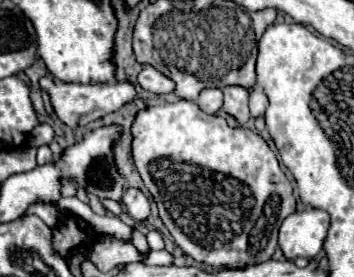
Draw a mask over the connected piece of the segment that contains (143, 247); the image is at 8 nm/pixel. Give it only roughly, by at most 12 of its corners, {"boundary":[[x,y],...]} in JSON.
{"boundary":[[132,227],[128,239],[144,257],[150,253],[146,237]]}

